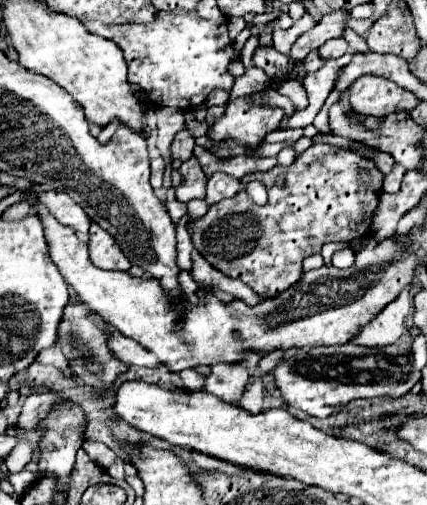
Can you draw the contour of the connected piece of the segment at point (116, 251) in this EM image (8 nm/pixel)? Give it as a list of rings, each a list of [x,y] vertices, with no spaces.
[[[91,224],[89,228],[89,258],[97,268],[103,270],[129,270],[131,262],[125,258],[115,240],[99,226]]]

